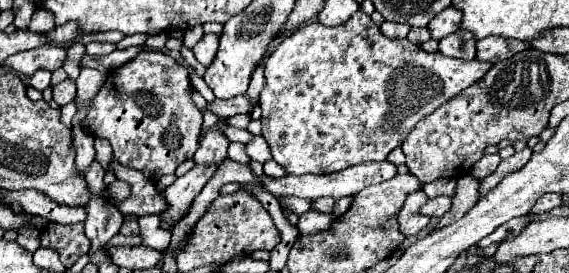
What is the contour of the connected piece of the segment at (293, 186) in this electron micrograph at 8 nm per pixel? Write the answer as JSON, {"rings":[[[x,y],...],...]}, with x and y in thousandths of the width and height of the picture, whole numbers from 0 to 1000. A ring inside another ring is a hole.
{"rings":[[[443,586],[439,623],[460,667],[464,696],[475,703],[478,718],[485,718],[485,725],[492,725],[492,718],[524,718],[524,725],[545,725],[545,733],[555,733],[555,725],[566,725],[566,718],[580,718],[580,725],[622,718],[633,696],[640,696],[643,681],[650,681],[650,674],[668,674],[668,667],[678,667],[678,659],[696,645],[696,608],[689,593],[682,593],[682,586],[654,593],[654,601],[629,601],[629,608],[608,615],[605,630],[583,630],[583,637],[562,637],[562,645],[555,645],[555,637],[531,637],[531,645],[503,637],[499,652],[489,652],[489,659],[478,659],[478,652],[464,645],[457,593]]]}

